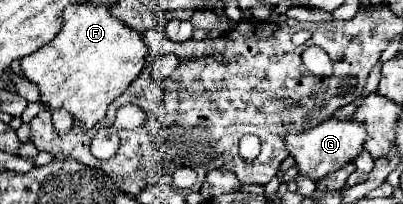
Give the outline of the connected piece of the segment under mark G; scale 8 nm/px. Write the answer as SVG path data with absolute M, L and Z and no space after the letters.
M327 119L325 123L319 123L317 127L307 129L303 133L297 133L297 135L289 133L285 137L285 143L287 143L289 155L295 159L299 173L317 183L325 175L337 171L339 167L343 167L345 163L355 159L363 151L365 137L367 137L367 133L365 133L365 127L361 123L355 123L351 119L349 121Z

